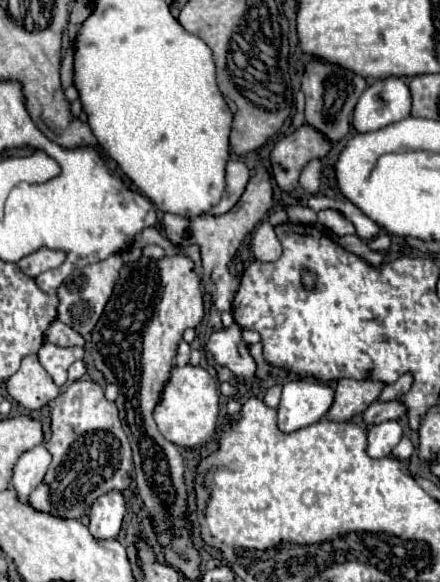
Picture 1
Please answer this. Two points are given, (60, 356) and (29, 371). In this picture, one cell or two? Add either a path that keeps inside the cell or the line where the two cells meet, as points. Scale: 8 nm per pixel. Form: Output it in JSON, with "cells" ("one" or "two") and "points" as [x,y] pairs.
{"cells":"two","points":[[37,354],[37,357],[39,358],[41,365],[43,365],[43,367],[45,368],[45,371],[47,371],[49,375],[52,375],[55,378]]}

